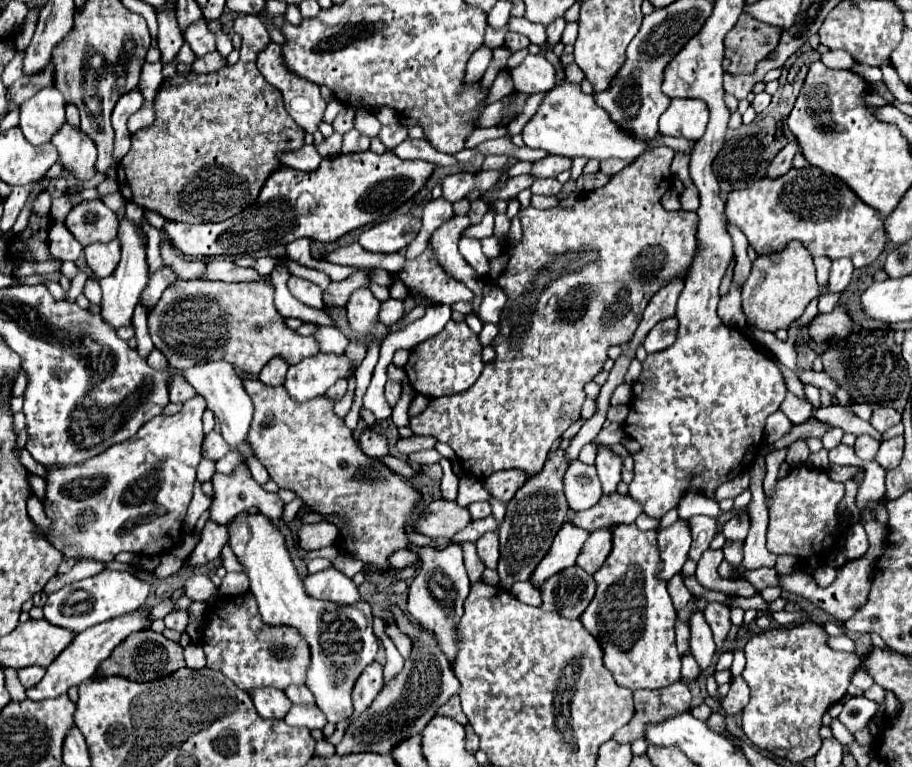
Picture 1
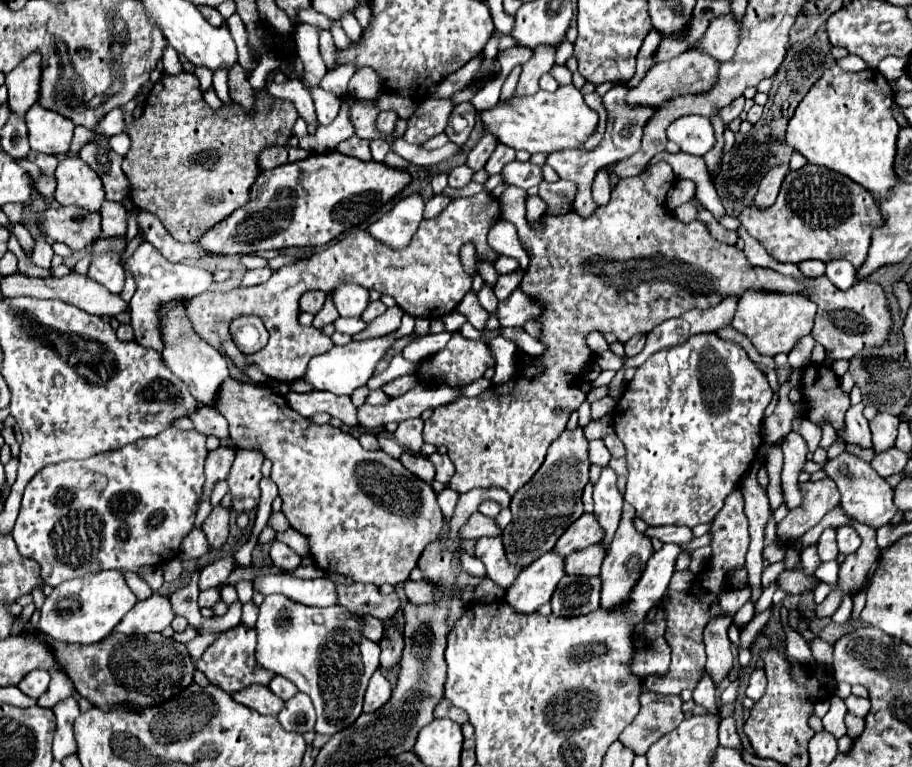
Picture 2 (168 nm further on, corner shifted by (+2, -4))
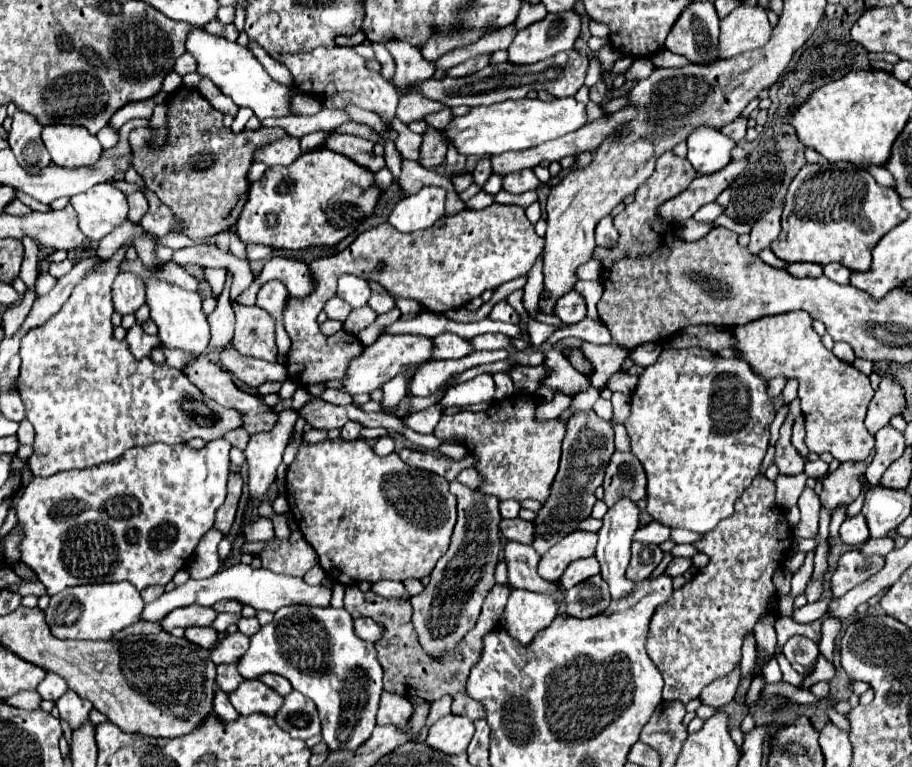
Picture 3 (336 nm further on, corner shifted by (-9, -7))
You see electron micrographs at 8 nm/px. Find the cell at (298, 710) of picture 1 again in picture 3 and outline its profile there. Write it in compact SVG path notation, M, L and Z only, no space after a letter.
M291 691L285 697L279 713L275 713L275 723L291 737L303 741L321 733L321 723L315 703L299 691Z

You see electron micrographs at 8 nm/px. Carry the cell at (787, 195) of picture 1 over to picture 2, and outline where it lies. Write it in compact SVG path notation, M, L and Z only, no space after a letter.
M812 164L784 178L780 194L770 208L750 204L740 212L738 220L778 262L800 264L804 260L830 262L834 258L846 258L854 268L868 258L872 230L880 228L884 222L878 202L868 190L842 174Z

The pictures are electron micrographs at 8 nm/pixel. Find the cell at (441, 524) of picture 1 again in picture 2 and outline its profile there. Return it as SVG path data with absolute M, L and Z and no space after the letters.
M476 512L468 522L460 528L460 538L462 540L478 540L482 536L500 536L500 528L492 518L486 518L484 514Z

